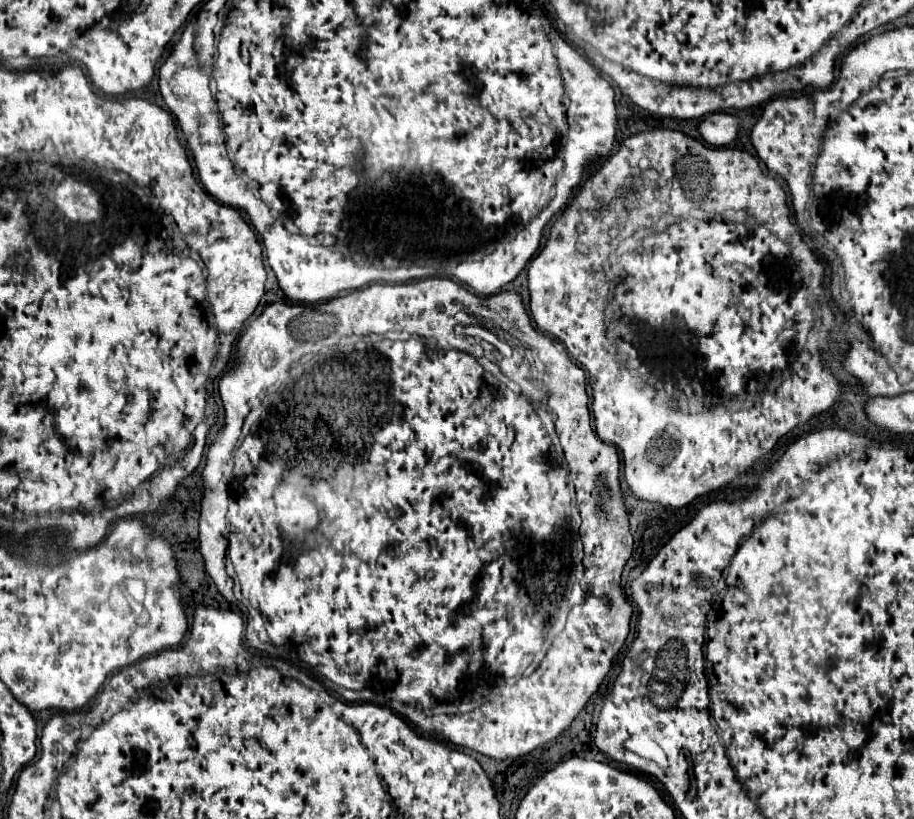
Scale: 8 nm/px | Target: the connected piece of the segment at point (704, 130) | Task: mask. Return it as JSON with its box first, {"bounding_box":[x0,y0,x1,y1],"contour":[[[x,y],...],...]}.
{"bounding_box":[699,113,739,147],"contour":[[[713,113],[707,115],[701,123],[699,123],[699,133],[701,137],[715,147],[723,147],[729,145],[735,137],[737,137],[737,129],[739,129],[739,121],[727,113]]]}

